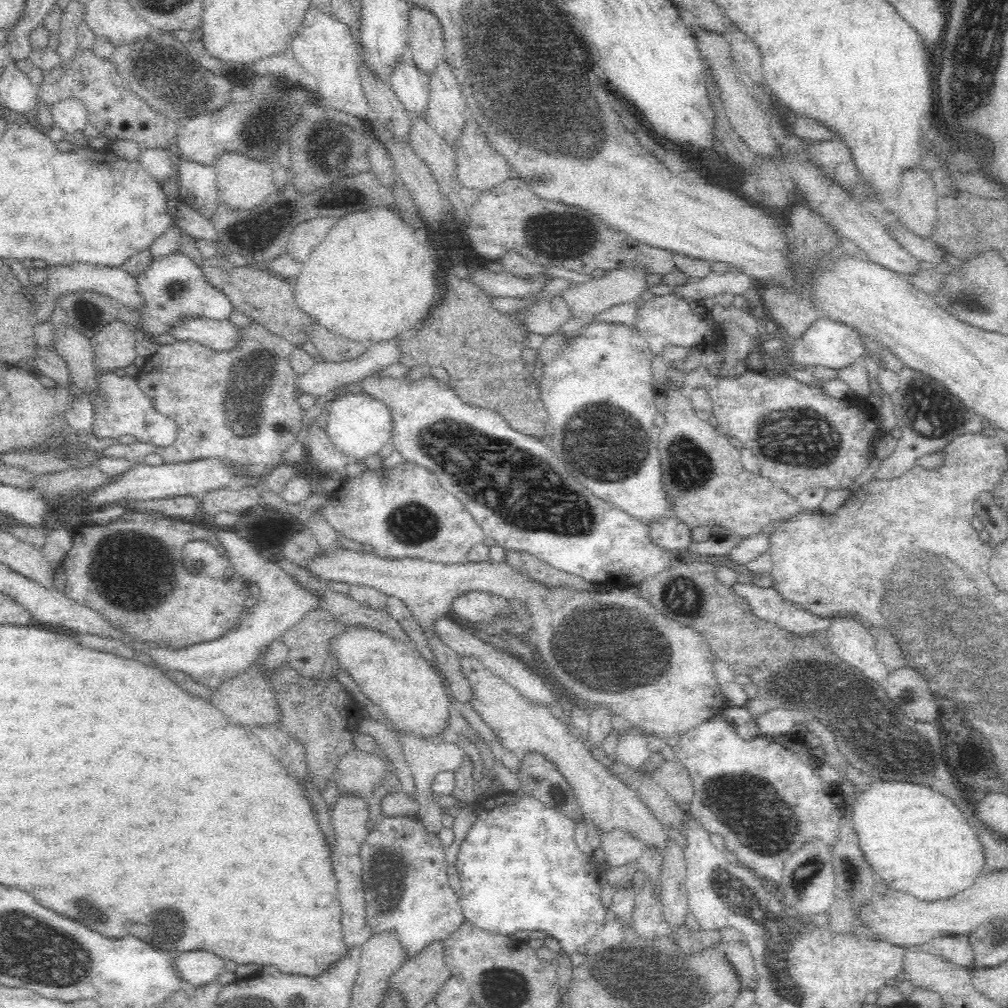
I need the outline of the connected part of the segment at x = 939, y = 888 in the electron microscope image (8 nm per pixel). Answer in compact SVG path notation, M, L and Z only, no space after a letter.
M876 782L854 802L854 828L860 846L874 872L894 890L908 890L916 898L934 902L960 894L970 888L984 868L984 848L968 826L960 808L946 796L908 782Z

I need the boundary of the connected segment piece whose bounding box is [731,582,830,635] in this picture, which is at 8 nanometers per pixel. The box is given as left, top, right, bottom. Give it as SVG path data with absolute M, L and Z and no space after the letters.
M736 582L731 587L736 595L743 596L753 608L756 616L777 622L779 626L800 635L812 633L812 630L824 630L830 620L812 614L804 606L798 606L791 600L782 600L780 593L772 587L760 587L755 584L742 584Z

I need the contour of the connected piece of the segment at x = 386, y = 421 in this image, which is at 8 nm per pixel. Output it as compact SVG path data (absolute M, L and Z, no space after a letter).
M346 393L333 396L327 404L326 429L328 438L336 446L336 450L346 458L365 460L367 457L376 455L380 448L390 438L390 414L386 406L364 393Z

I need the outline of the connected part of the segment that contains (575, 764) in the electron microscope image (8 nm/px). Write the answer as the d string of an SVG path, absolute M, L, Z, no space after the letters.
M461 657L461 662L463 673L476 693L477 701L473 708L484 722L495 734L499 734L503 744L512 748L515 753L539 752L555 762L573 788L578 806L587 822L596 824L603 833L618 826L638 836L640 841L646 842L645 845L656 845L660 850L665 848L668 838L666 829L656 817L652 817L646 805L640 806L640 800L634 795L634 791L624 787L624 783L604 770L598 761L593 760L586 747L574 735L570 735L568 727L562 723L562 719L552 715L549 707L525 699L518 690L492 674L476 658Z

